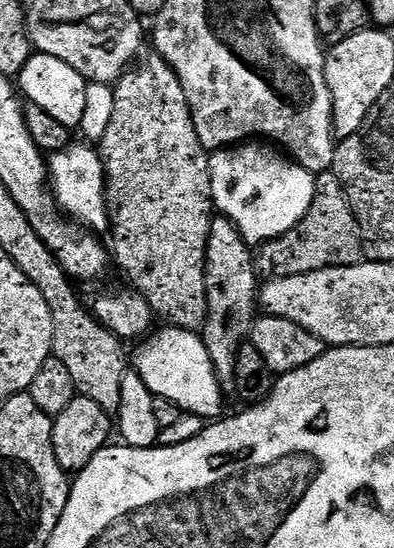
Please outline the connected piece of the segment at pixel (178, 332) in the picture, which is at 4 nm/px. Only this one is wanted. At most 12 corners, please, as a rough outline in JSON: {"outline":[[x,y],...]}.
{"outline":[[166,325],[134,370],[157,398],[208,421],[224,392],[201,336]]}

